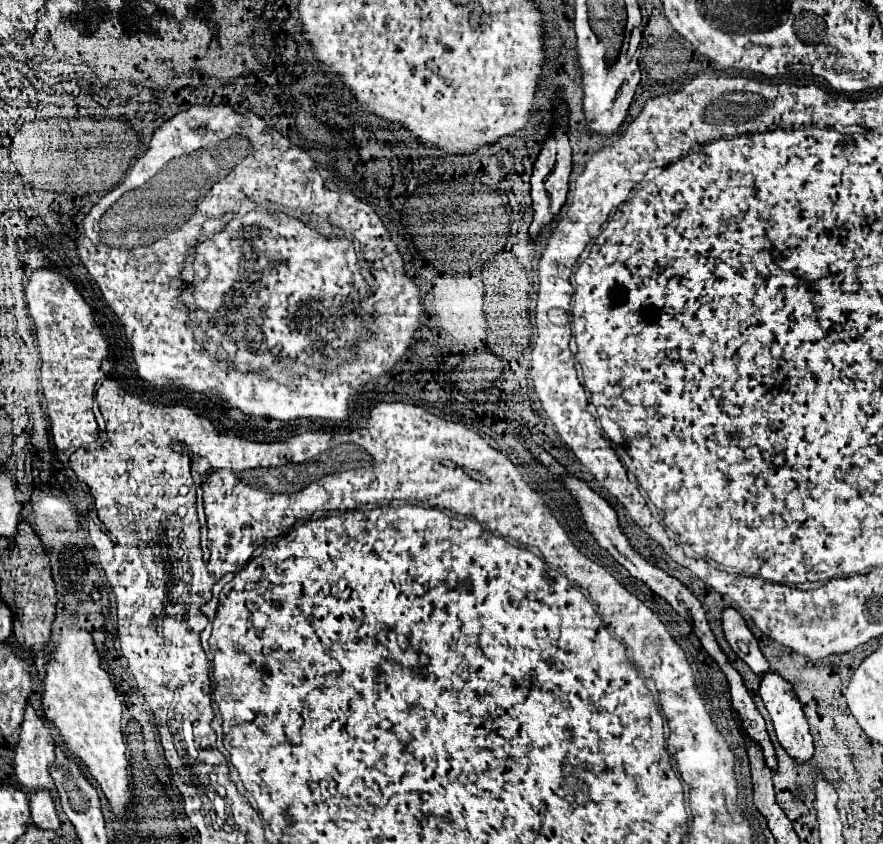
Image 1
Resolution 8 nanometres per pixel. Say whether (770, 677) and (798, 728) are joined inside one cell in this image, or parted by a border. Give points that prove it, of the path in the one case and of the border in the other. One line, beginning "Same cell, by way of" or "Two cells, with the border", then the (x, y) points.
Same cell, by way of (791, 711), (798, 720)

